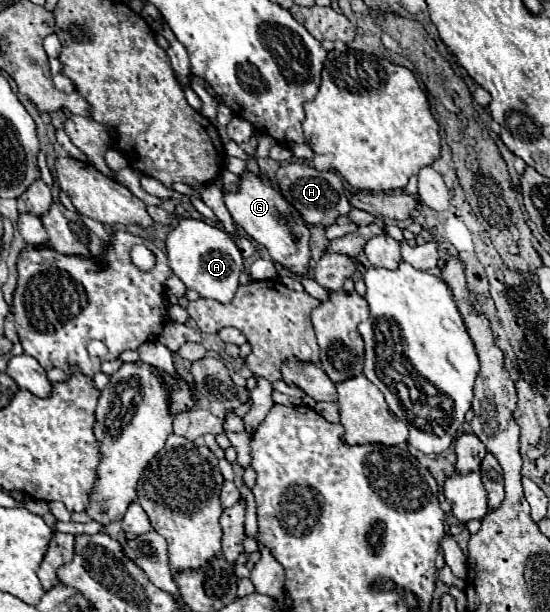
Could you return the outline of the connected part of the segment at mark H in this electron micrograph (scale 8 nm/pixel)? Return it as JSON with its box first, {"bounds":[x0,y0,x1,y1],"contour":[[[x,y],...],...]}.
{"bounds":[276,163,352,227],"contour":[[[284,163],[276,171],[276,183],[282,197],[302,215],[302,219],[310,225],[328,227],[334,225],[338,217],[348,215],[352,205],[348,201],[342,179],[334,171],[318,171],[306,163]]]}

